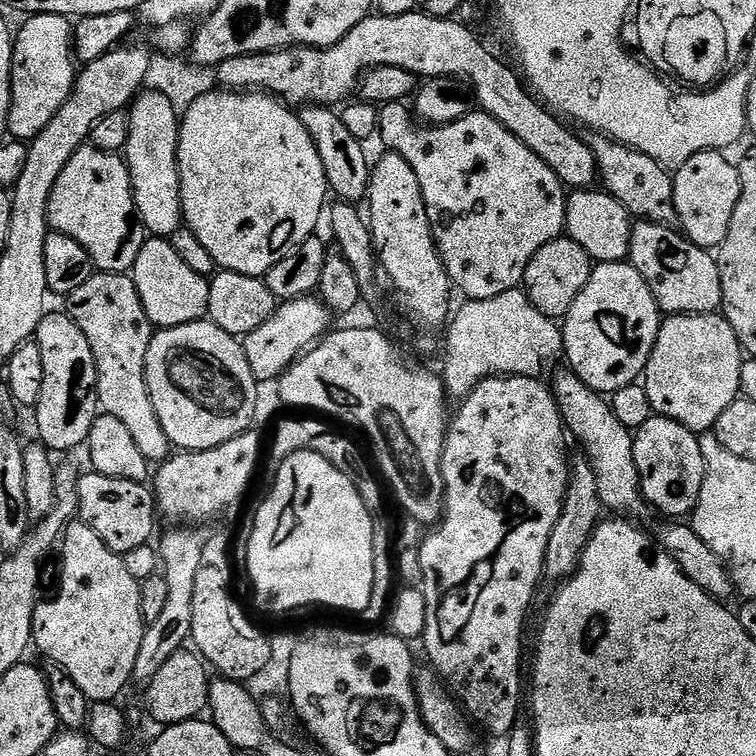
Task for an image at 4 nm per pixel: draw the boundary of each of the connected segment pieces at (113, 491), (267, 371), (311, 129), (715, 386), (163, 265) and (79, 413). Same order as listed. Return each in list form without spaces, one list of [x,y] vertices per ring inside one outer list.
[[[91,470],[85,471],[78,482],[79,519],[90,526],[90,530],[94,530],[102,542],[106,542],[111,552],[123,554],[135,550],[153,539],[152,531],[158,521],[153,493],[146,489],[144,484],[138,482],[106,478]]]
[[[304,300],[281,303],[272,316],[262,326],[258,326],[258,330],[243,337],[244,357],[257,382],[275,381],[295,360],[299,360],[305,350],[313,347],[317,339],[316,328],[320,334],[329,331],[330,313],[328,309],[323,306],[317,309],[315,316],[311,306]]]
[[[304,106],[299,109],[298,115],[318,150],[318,158],[322,158],[322,170],[326,170],[331,195],[344,202],[363,201],[368,195],[370,159],[364,153],[365,145],[362,141],[346,130],[340,112],[331,107]]]
[[[723,315],[668,316],[660,325],[660,333],[642,377],[653,413],[670,418],[694,433],[711,433],[726,406],[730,406],[730,402],[740,396],[740,379],[745,359],[745,353],[738,342],[738,334],[734,334],[734,326],[730,326]]]
[[[145,239],[144,245],[138,250],[138,258],[134,262],[130,275],[138,292],[138,298],[146,310],[146,318],[152,323],[153,329],[163,330],[174,326],[186,326],[190,322],[207,317],[210,302],[209,281],[194,270],[190,270],[186,266],[186,262],[182,262],[182,258],[178,258],[178,250],[174,250],[171,239]]]
[[[49,311],[44,315],[34,337],[42,352],[42,392],[34,406],[36,432],[40,435],[39,443],[53,453],[87,445],[90,426],[94,426],[98,415],[96,363],[90,342],[86,342],[72,317],[60,312]]]

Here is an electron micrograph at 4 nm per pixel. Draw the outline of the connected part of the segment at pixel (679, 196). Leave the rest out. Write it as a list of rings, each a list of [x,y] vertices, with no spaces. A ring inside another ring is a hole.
[[[720,150],[694,154],[690,162],[675,169],[672,178],[679,231],[699,248],[719,249],[726,234],[730,234],[730,218],[734,218],[734,206],[738,206],[740,170],[724,156],[727,155]]]

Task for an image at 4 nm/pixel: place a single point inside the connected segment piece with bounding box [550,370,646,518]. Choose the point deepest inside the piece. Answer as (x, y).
(588, 417)

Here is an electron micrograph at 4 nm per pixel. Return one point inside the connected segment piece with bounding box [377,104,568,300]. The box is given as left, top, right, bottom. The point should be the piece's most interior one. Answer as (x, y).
(492, 203)

